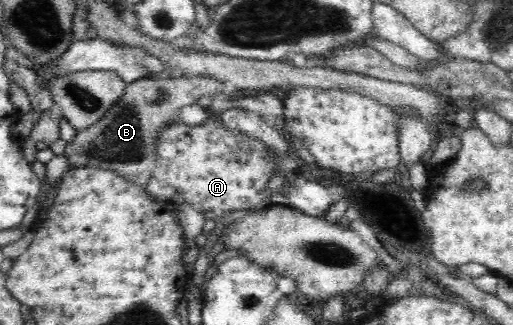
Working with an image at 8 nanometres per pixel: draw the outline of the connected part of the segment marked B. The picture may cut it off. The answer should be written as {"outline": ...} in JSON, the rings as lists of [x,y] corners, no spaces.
{"outline":[[[176,76],[173,78],[156,79],[142,78],[126,84],[126,90],[122,94],[122,98],[104,116],[102,120],[86,130],[77,131],[77,137],[70,143],[61,144],[58,151],[67,156],[70,166],[73,168],[88,165],[90,167],[98,167],[118,171],[120,175],[128,179],[132,183],[145,185],[151,179],[150,172],[156,164],[156,156],[158,156],[158,145],[156,140],[160,136],[160,132],[176,122],[178,112],[183,106],[196,103],[202,96],[216,96],[219,94],[224,97],[224,87],[226,83],[220,82],[213,76]]]}

